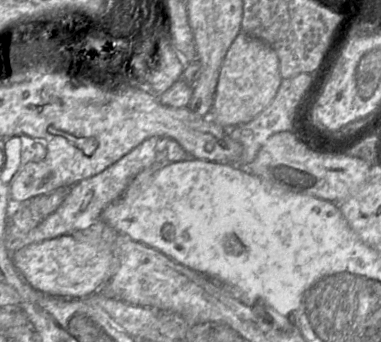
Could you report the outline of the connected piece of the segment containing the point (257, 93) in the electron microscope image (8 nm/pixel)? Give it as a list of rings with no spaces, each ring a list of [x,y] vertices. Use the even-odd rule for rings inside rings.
[[[240,32],[223,60],[210,118],[223,128],[253,120],[273,100],[281,81],[280,63],[275,50],[266,42]]]

